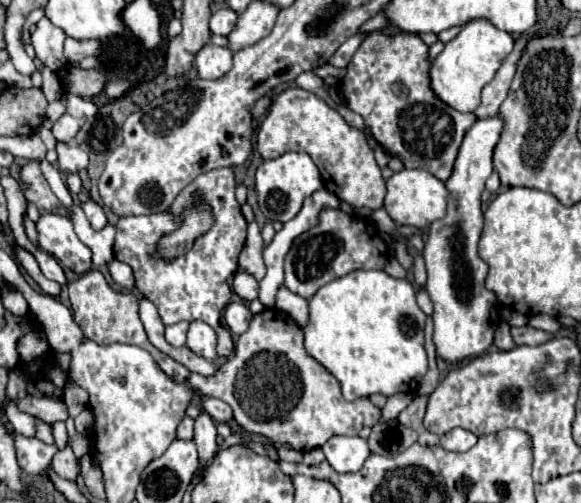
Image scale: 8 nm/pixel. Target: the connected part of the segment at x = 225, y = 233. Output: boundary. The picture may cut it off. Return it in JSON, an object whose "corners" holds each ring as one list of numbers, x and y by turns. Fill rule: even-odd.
{"corners":[[216,168,206,174,200,174,192,184,188,184,174,200,172,208,168,212,160,214,148,214,148,216,128,216,120,218,116,224,116,242,114,242,114,256,120,262,126,262,136,278,138,290,148,298,152,304,156,304,158,314,164,324,176,324,180,320,192,322,202,320,210,324,218,334,218,356,230,356,234,350,230,332,220,324,222,312,226,304,230,302,230,286,228,278,238,268,238,254,246,242,246,220,240,212,240,204,234,196,236,182,232,168],[202,192,206,196,206,202,212,206,214,212,214,226,194,242,192,250,176,260,160,260,150,258,150,252,154,250,158,238,166,234,166,230,174,230,180,222,178,214,194,202,194,194]]}

